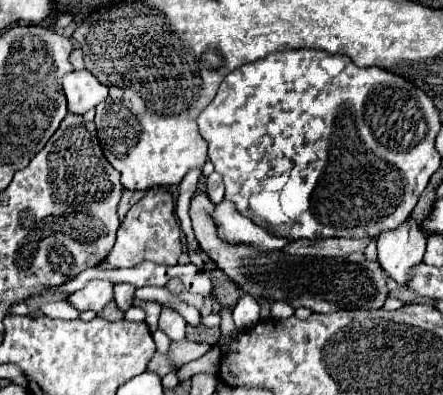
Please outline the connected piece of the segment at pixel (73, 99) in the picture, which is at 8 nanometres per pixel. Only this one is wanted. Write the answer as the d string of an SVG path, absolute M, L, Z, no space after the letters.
M88 70L70 72L62 78L62 88L68 100L68 112L84 114L108 98L108 88Z

